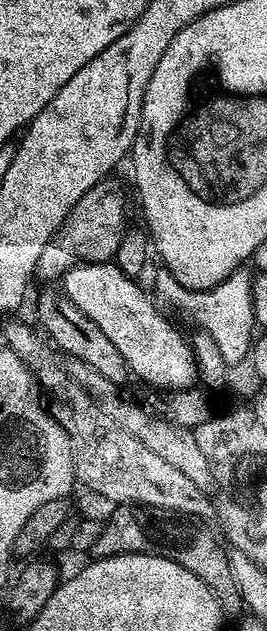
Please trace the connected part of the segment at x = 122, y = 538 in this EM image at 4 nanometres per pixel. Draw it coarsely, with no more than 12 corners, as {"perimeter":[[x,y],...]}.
{"perimeter":[[117,504],[93,558],[165,557],[225,614],[242,609],[225,546],[187,516]]}

